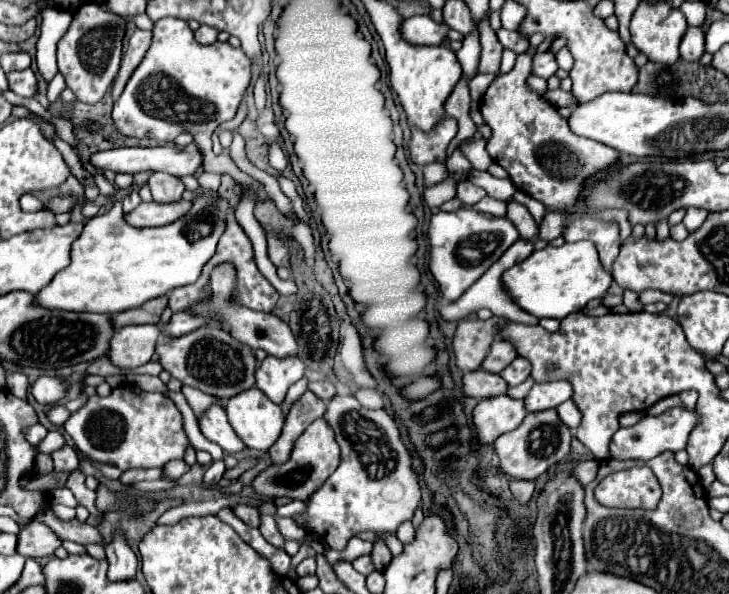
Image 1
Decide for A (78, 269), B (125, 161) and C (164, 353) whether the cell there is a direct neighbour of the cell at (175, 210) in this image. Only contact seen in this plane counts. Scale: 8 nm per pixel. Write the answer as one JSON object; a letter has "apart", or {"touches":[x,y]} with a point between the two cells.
{"A":{"touches":[159,225]},"B":"apart","C":"apart"}

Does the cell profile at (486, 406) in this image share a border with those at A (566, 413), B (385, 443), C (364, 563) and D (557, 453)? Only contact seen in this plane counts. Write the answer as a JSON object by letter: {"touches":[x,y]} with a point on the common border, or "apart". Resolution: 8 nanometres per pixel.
{"A":"apart","B":"apart","C":"apart","D":{"touches":[511,429]}}

